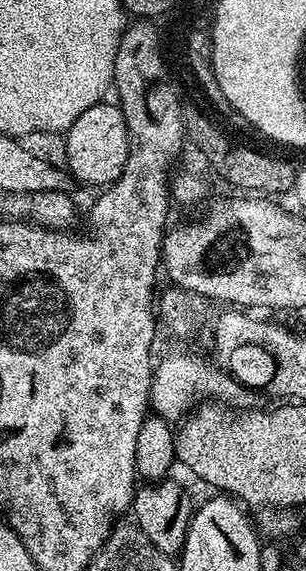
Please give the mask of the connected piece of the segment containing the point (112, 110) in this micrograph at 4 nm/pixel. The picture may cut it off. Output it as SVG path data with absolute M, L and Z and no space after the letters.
M102 102L91 106L91 110L83 110L69 131L64 133L65 156L69 159L70 168L68 171L74 181L108 186L121 175L121 169L125 167L130 140L128 126L118 105L109 103Z

